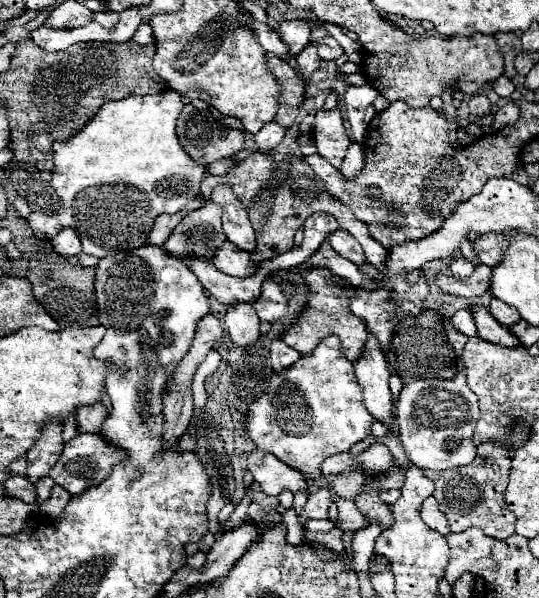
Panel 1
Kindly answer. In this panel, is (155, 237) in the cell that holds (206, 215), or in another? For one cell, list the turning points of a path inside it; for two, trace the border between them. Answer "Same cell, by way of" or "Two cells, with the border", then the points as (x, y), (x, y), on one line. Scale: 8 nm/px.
Two cells, with the border (163, 247), (163, 244), (173, 233), (173, 230), (181, 223), (181, 220), (184, 220), (187, 212)

